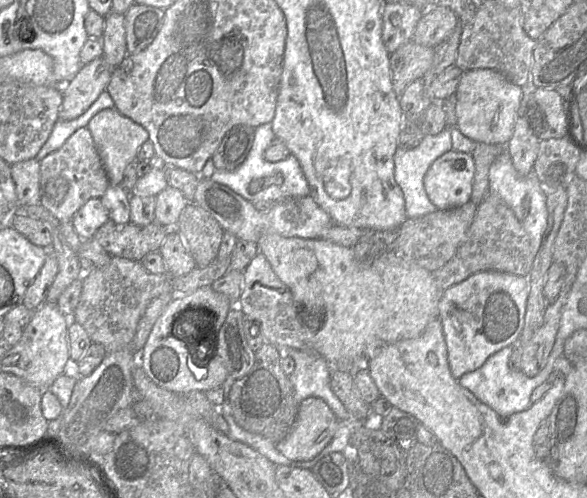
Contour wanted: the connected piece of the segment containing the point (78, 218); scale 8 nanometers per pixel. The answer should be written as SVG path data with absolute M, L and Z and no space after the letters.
M91 198L75 213L71 222L79 237L89 240L108 220L108 212L101 198Z

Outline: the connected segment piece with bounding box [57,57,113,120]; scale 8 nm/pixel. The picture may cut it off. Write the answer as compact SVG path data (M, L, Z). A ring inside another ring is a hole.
M98 57L82 65L81 69L72 80L63 86L57 86L63 94L63 100L59 110L59 119L73 120L86 112L99 95L106 90L112 72L113 69L104 58Z

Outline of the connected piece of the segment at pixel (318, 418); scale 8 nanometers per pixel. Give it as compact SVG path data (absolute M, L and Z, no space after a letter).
M308 397L299 403L290 432L275 447L290 460L311 460L331 441L338 421L324 400Z

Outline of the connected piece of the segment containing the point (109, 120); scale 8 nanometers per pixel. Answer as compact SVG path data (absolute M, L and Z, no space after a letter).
M115 107L98 112L88 123L110 185L121 185L126 166L134 161L139 148L149 139L147 130L130 118L122 115Z

